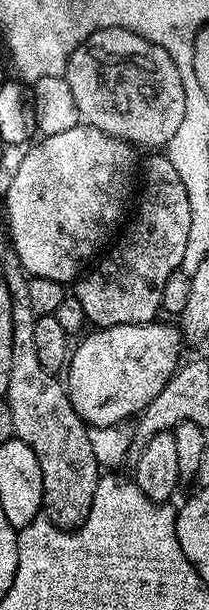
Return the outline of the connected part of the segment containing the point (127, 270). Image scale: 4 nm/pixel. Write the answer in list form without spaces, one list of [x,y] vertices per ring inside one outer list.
[[[158,152],[155,158],[150,158],[146,163],[141,163],[140,166],[140,198],[142,194],[142,203],[138,206],[138,215],[133,218],[132,221],[125,227],[126,239],[123,242],[115,241],[112,249],[109,251],[110,258],[103,257],[101,261],[97,263],[98,267],[89,274],[89,272],[83,273],[81,277],[73,283],[72,296],[80,304],[80,308],[84,310],[84,316],[87,323],[91,327],[101,328],[107,330],[113,326],[146,326],[149,322],[155,321],[159,317],[162,309],[162,297],[164,296],[164,284],[168,284],[168,280],[173,274],[179,273],[182,270],[182,261],[184,260],[184,248],[188,248],[188,232],[192,230],[192,212],[188,209],[188,192],[184,192],[184,184],[180,181],[180,175],[176,172],[176,168],[172,168],[172,160],[167,158],[165,153]]]

